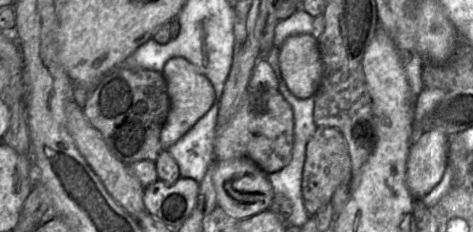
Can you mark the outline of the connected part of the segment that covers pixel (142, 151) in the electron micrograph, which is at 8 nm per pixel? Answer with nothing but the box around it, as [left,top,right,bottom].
[83,66,170,165]

